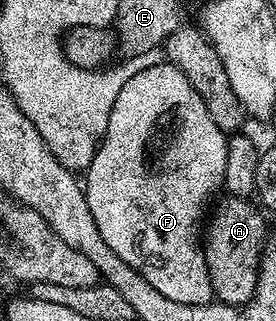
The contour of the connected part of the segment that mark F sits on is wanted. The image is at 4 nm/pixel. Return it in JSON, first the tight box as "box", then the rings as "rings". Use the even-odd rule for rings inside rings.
{"box":[83,63,228,305],"rings":[[[162,63],[162,65],[149,65],[146,69],[139,70],[138,73],[135,71],[129,73],[127,83],[123,83],[123,91],[119,91],[119,99],[115,99],[115,107],[111,107],[111,119],[107,119],[107,131],[101,139],[101,144],[97,146],[89,168],[84,170],[83,188],[87,207],[91,207],[91,215],[95,215],[95,227],[99,227],[99,235],[103,235],[103,243],[107,243],[107,247],[111,247],[111,251],[115,251],[115,255],[119,255],[123,263],[130,265],[140,277],[147,283],[151,283],[151,287],[155,287],[159,295],[173,299],[175,303],[208,305],[214,300],[203,248],[203,218],[210,208],[209,200],[212,199],[213,192],[222,188],[223,167],[227,167],[228,150],[226,133],[219,127],[215,127],[211,115],[207,115],[207,107],[203,107],[203,99],[199,99],[199,91],[191,87],[187,75],[183,75],[179,67]]]}

